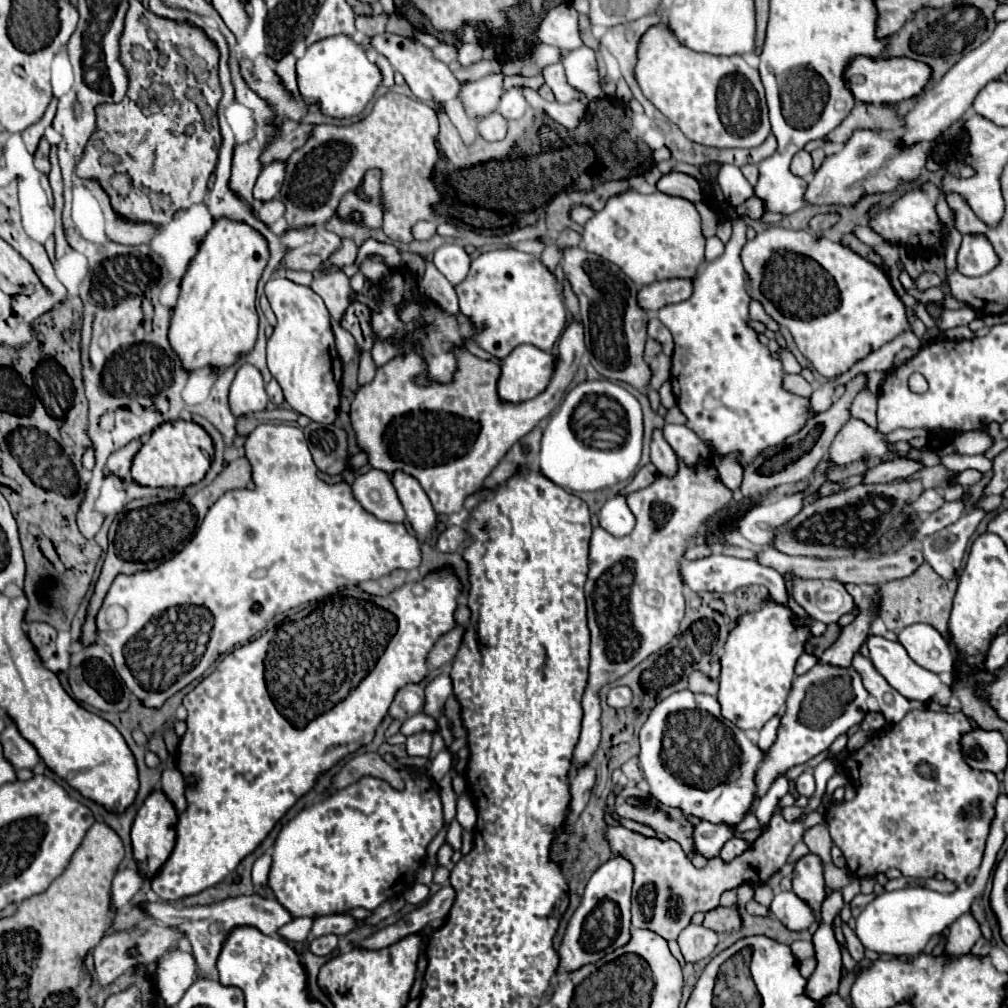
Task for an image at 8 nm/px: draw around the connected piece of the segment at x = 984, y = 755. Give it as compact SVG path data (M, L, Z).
M971 728L971 732L961 736L961 752L965 762L975 770L989 770L993 774L1005 770L1007 742L997 730Z

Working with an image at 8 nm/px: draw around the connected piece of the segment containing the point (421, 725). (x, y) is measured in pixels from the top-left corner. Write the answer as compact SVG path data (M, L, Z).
M419 712L419 714L415 714L415 716L407 718L407 720L401 724L401 734L405 734L405 736L411 736L411 734L415 734L415 732L421 732L421 730L435 732L435 728L437 728L435 720L433 720L433 718L429 718L427 714Z

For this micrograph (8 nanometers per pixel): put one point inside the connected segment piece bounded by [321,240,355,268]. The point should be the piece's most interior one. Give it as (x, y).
(344, 257)

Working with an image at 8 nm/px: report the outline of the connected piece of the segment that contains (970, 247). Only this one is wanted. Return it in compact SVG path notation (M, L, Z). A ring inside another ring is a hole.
M963 236L963 244L957 256L957 270L965 276L987 274L997 264L993 248L983 236Z

